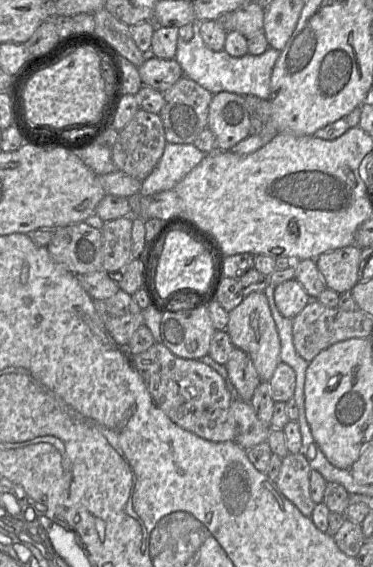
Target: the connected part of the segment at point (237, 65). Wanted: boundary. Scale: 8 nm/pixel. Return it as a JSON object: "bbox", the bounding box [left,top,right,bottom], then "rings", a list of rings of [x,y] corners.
{"bbox":[175,21,280,100],"rings":[[[193,21],[193,36],[189,41],[178,35],[175,60],[179,63],[184,76],[194,80],[210,93],[217,94],[223,91],[239,95],[255,95],[260,99],[268,100],[270,81],[273,67],[280,56],[280,51],[269,47],[261,55],[249,53],[241,57],[233,57],[224,49],[211,50],[200,35],[200,22]]]}

